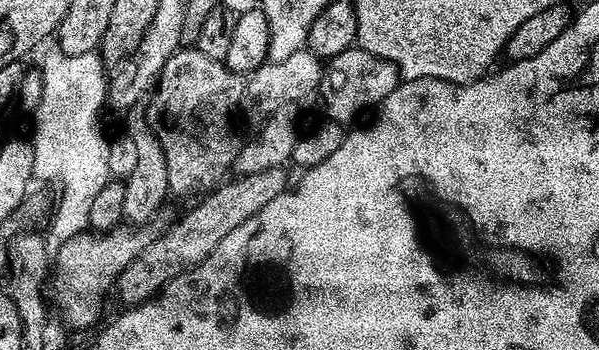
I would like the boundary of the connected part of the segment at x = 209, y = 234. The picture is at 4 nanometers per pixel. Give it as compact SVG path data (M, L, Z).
M280 167L270 169L269 171L257 171L256 173L244 173L236 176L236 181L227 179L218 187L210 190L202 198L200 205L195 205L180 221L175 221L160 237L152 236L148 240L147 246L141 251L141 255L137 255L137 259L133 259L133 263L129 263L129 267L125 267L125 271L121 271L117 282L117 294L124 302L124 306L132 307L141 305L145 301L150 301L152 297L159 296L173 279L177 279L192 269L194 265L199 265L205 258L211 254L213 247L217 247L217 243L221 243L221 239L225 239L225 235L229 235L229 231L233 231L233 227L241 227L241 223L245 223L245 219L253 219L253 215L257 215L261 211L261 207L267 206L271 200L277 199L277 195L281 195L289 188L287 181L286 168Z

